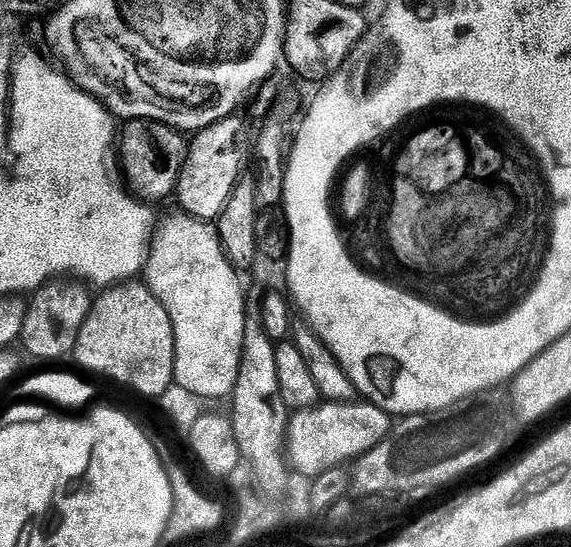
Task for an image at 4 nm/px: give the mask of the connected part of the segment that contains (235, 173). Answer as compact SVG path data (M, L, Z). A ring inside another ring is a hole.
M236 114L228 116L191 137L174 193L187 215L216 222L226 210L228 199L242 179L240 167L244 164L244 124L238 117Z

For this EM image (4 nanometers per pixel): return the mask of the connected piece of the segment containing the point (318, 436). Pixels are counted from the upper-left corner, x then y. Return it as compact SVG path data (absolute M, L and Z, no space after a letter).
M321 403L289 419L286 454L291 469L313 480L326 471L343 467L382 444L394 426L391 415L376 404Z

